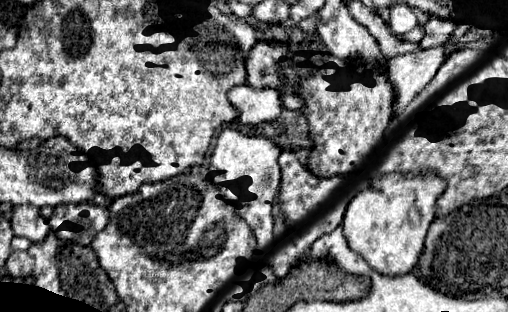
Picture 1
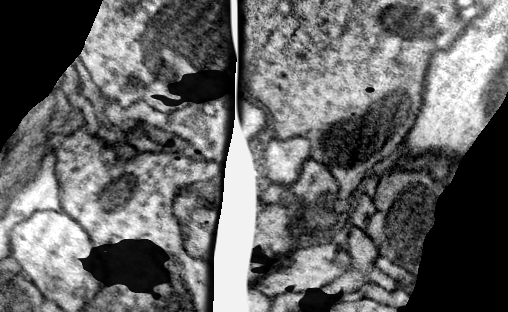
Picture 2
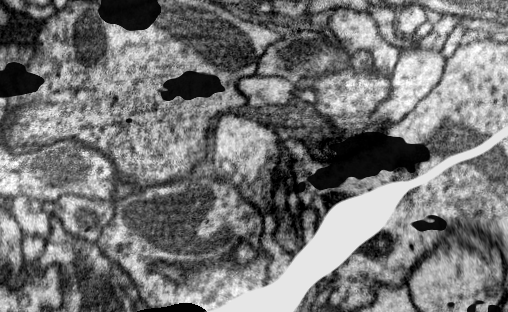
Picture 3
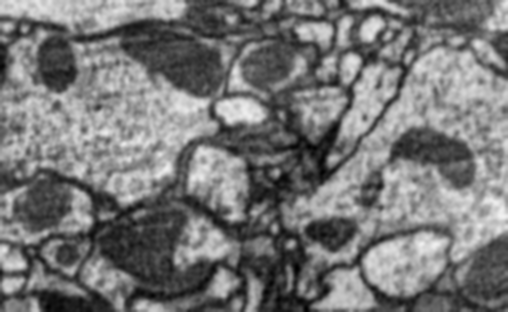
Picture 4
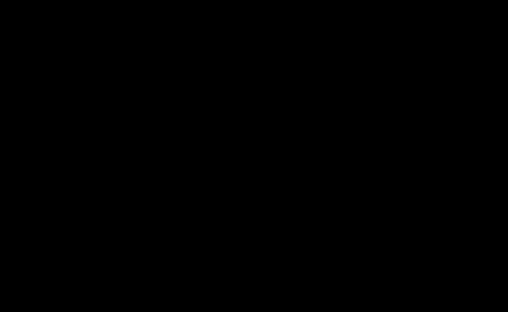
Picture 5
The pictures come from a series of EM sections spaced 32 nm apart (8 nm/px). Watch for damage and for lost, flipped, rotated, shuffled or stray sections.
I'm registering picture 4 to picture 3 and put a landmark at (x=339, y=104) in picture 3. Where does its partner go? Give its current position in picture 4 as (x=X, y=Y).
(x=308, y=119)

